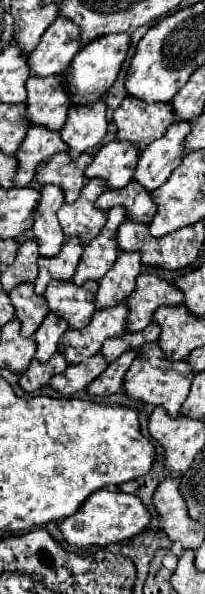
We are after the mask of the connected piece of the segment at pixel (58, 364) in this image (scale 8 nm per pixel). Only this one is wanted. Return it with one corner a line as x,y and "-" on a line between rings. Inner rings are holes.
59,352
45,364
33,360
29,364
29,368
19,376
19,386
23,388
23,392
31,394
31,392
39,390
41,386
45,386
55,374
63,374
65,368
67,368
67,362
65,362
63,354
59,354

